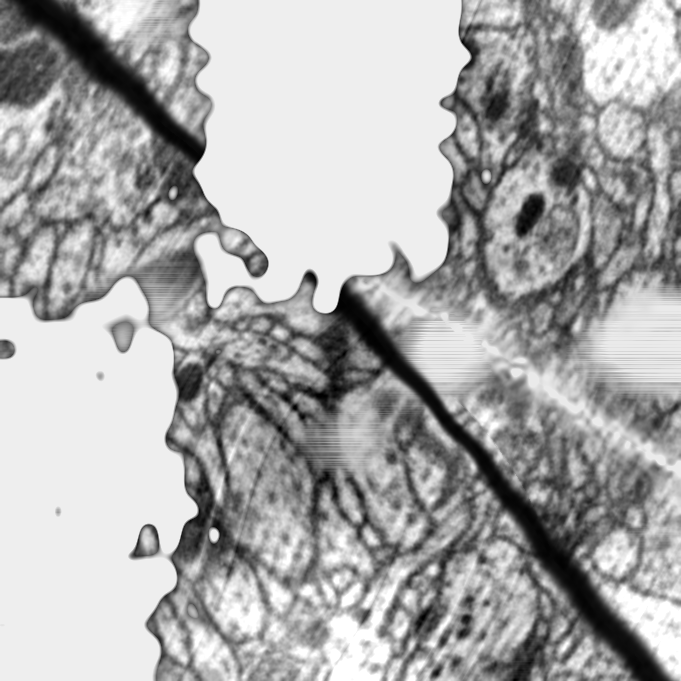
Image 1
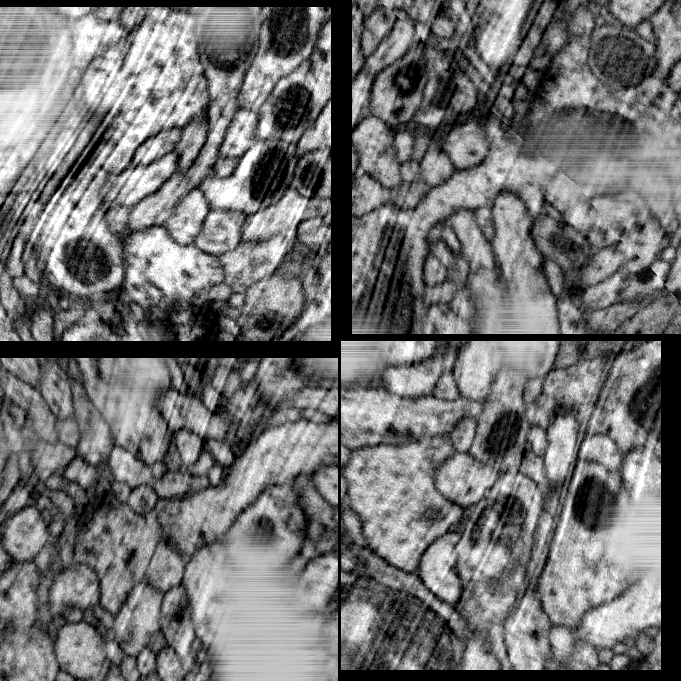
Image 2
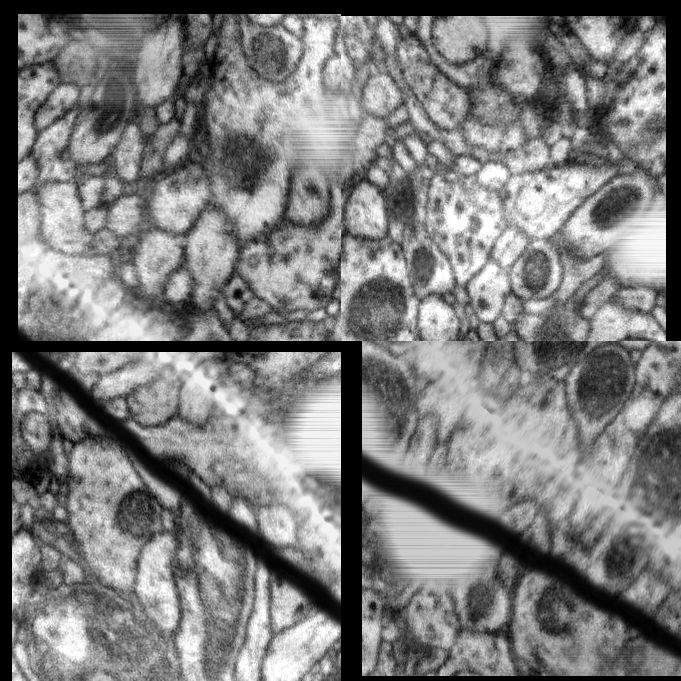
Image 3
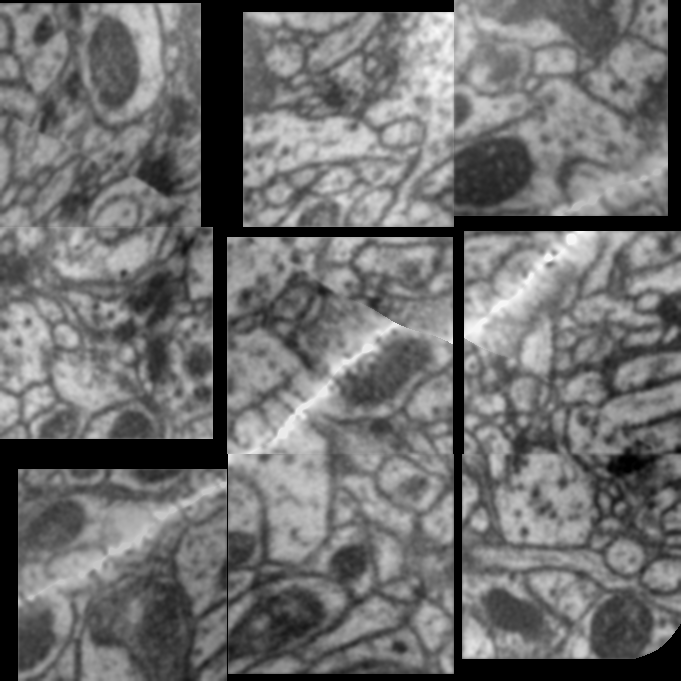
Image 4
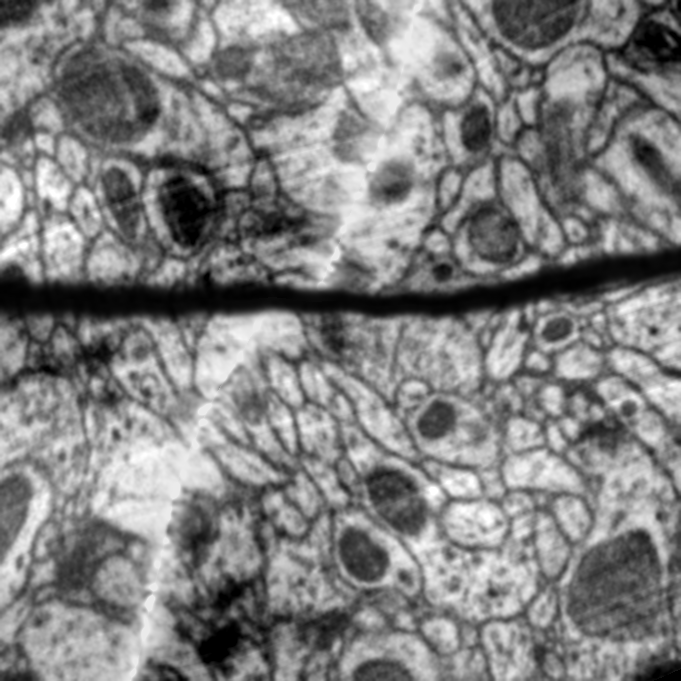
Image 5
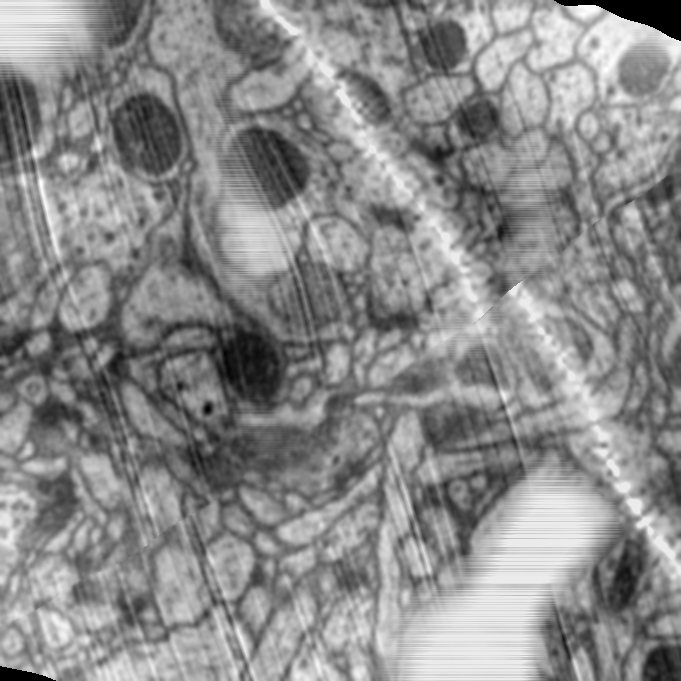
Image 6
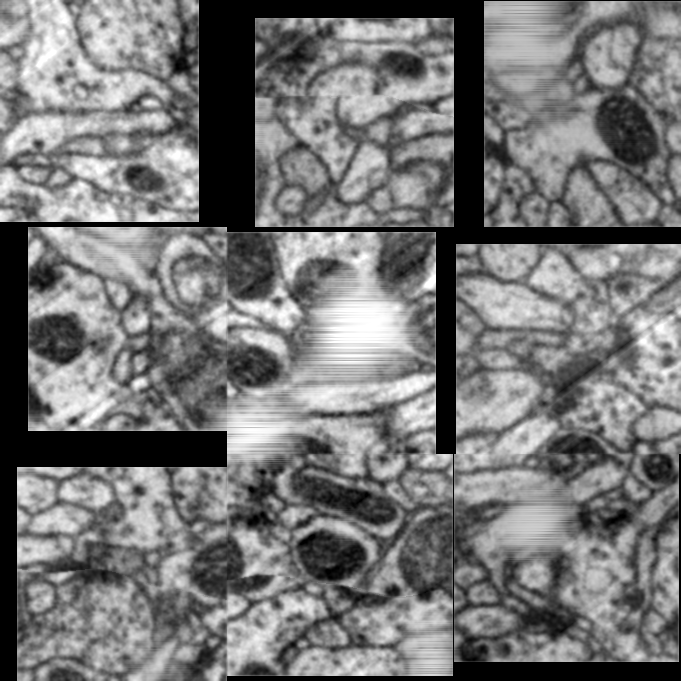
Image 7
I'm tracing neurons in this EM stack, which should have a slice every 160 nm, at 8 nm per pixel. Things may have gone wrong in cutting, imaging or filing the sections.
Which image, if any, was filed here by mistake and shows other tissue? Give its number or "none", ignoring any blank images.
6

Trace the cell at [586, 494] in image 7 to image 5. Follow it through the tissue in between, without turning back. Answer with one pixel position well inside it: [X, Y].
[575, 362]

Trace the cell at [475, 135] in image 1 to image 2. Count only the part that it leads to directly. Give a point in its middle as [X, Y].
[158, 145]

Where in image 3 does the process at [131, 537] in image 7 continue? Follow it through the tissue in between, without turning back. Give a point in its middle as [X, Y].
[579, 651]

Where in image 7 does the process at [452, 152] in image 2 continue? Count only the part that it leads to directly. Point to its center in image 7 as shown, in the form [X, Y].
[508, 485]

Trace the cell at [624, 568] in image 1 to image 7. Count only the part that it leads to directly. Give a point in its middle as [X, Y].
[609, 58]

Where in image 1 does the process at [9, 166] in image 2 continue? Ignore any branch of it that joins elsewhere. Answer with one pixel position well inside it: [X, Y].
[622, 133]

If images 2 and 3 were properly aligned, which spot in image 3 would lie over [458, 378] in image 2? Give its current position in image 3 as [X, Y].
[130, 397]

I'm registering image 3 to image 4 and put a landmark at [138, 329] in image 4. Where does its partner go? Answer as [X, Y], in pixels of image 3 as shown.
[566, 123]

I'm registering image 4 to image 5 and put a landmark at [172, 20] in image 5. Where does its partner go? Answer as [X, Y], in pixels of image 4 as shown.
[43, 628]

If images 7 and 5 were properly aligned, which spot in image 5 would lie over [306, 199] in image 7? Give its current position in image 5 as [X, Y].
[582, 505]

